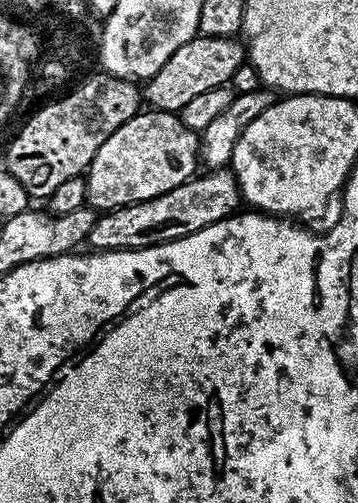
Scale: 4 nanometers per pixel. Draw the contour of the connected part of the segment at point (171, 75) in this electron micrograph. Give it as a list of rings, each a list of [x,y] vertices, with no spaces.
[[[197,35],[189,39],[153,75],[145,85],[145,101],[152,110],[164,113],[179,113],[185,107],[185,103],[190,103],[197,95],[202,95],[204,91],[213,91],[217,87],[227,85],[237,70],[245,64],[245,45],[235,37],[204,37]]]

